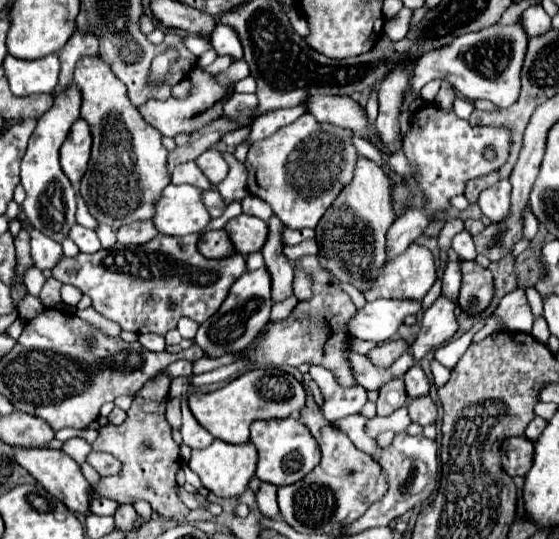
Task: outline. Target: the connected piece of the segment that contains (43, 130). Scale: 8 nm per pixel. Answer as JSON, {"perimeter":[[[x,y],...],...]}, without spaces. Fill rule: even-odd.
{"perimeter":[[[69,86],[65,92],[57,94],[55,106],[51,106],[49,112],[45,112],[39,118],[37,128],[29,140],[27,154],[21,162],[21,184],[27,192],[23,212],[35,230],[43,232],[55,242],[63,242],[69,236],[71,226],[75,224],[77,194],[59,166],[59,148],[65,142],[71,124],[79,118],[79,108],[81,108],[81,92],[75,86]]]}

